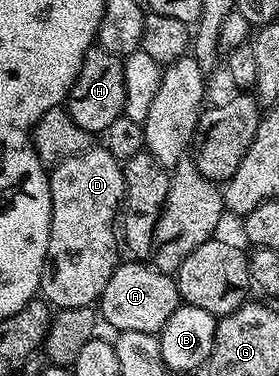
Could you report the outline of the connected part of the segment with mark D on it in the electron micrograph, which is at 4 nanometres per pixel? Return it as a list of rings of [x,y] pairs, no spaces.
[[[93,147],[54,166],[48,182],[52,200],[47,260],[50,267],[46,267],[40,276],[40,293],[43,300],[56,309],[95,306],[102,291],[106,291],[106,283],[110,283],[110,275],[122,261],[120,249],[116,246],[118,214],[124,200],[124,170],[121,162],[110,155],[108,149]]]

